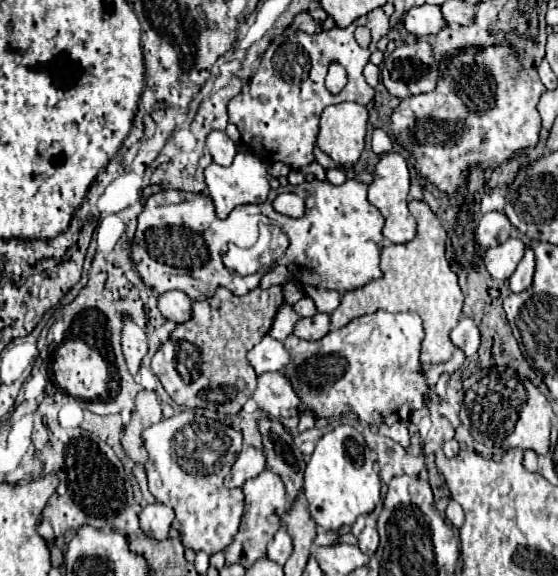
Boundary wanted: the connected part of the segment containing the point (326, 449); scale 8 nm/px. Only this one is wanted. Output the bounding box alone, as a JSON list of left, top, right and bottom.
[303,425,381,531]

